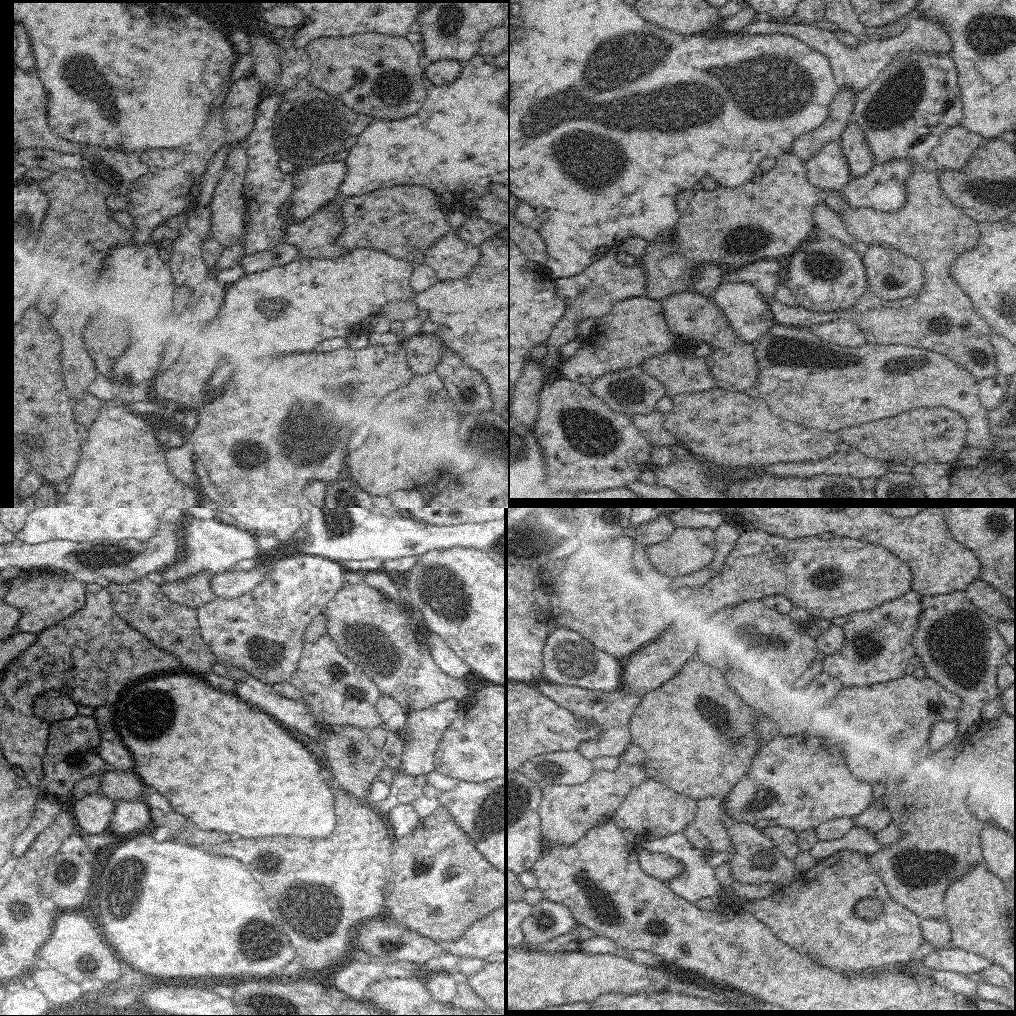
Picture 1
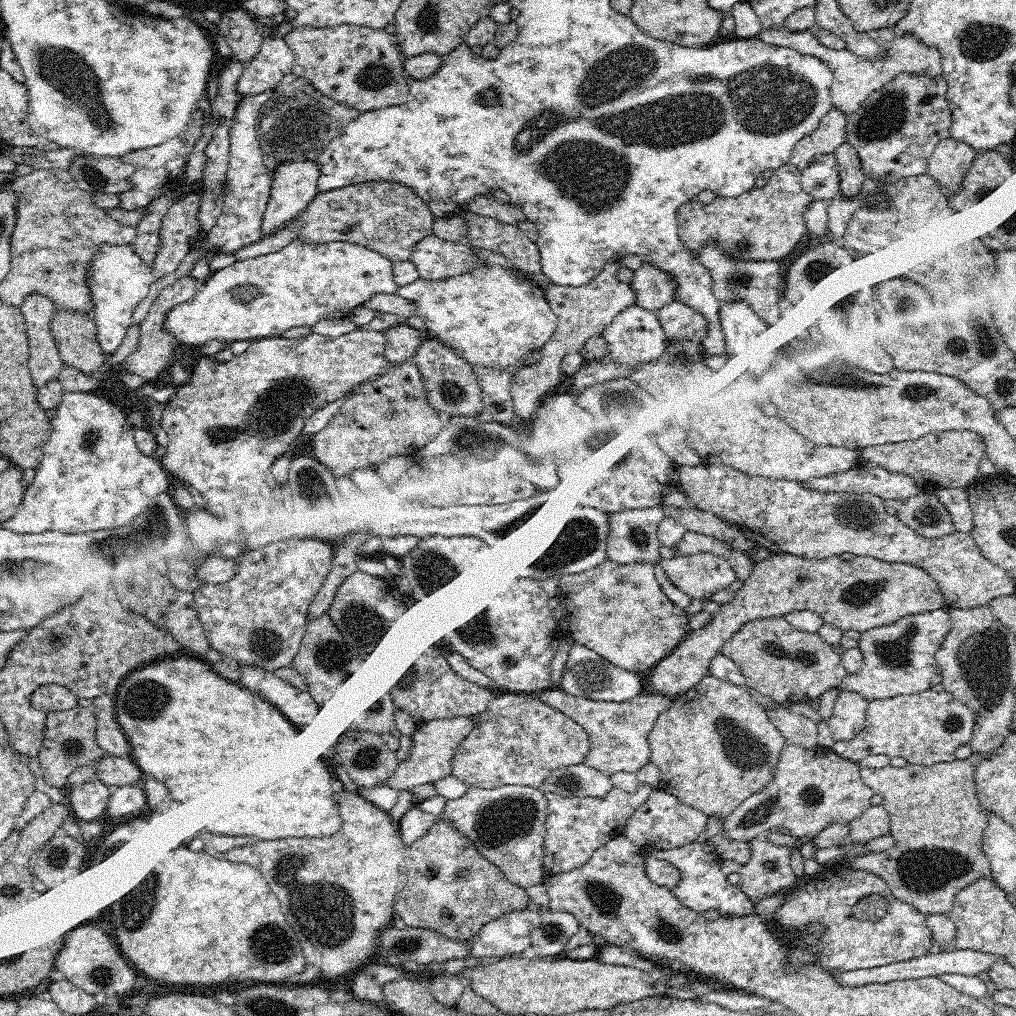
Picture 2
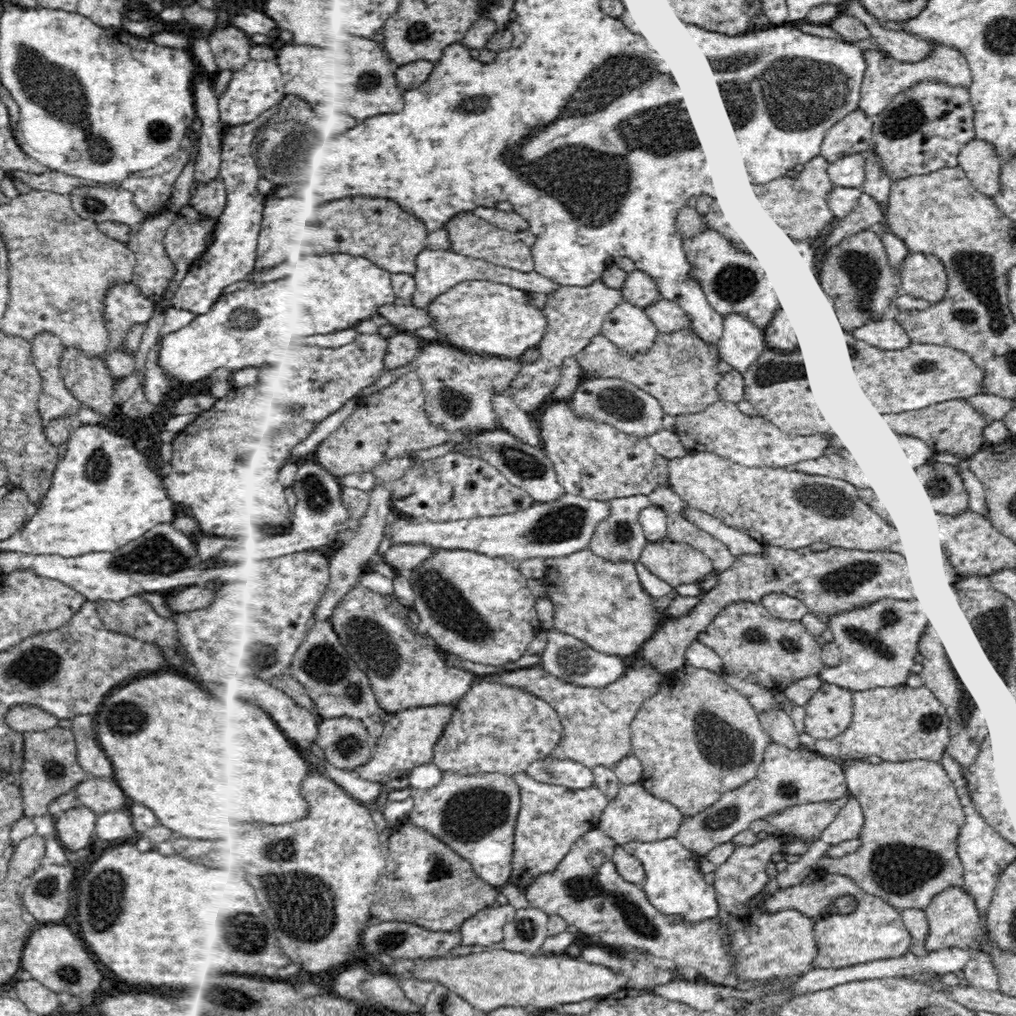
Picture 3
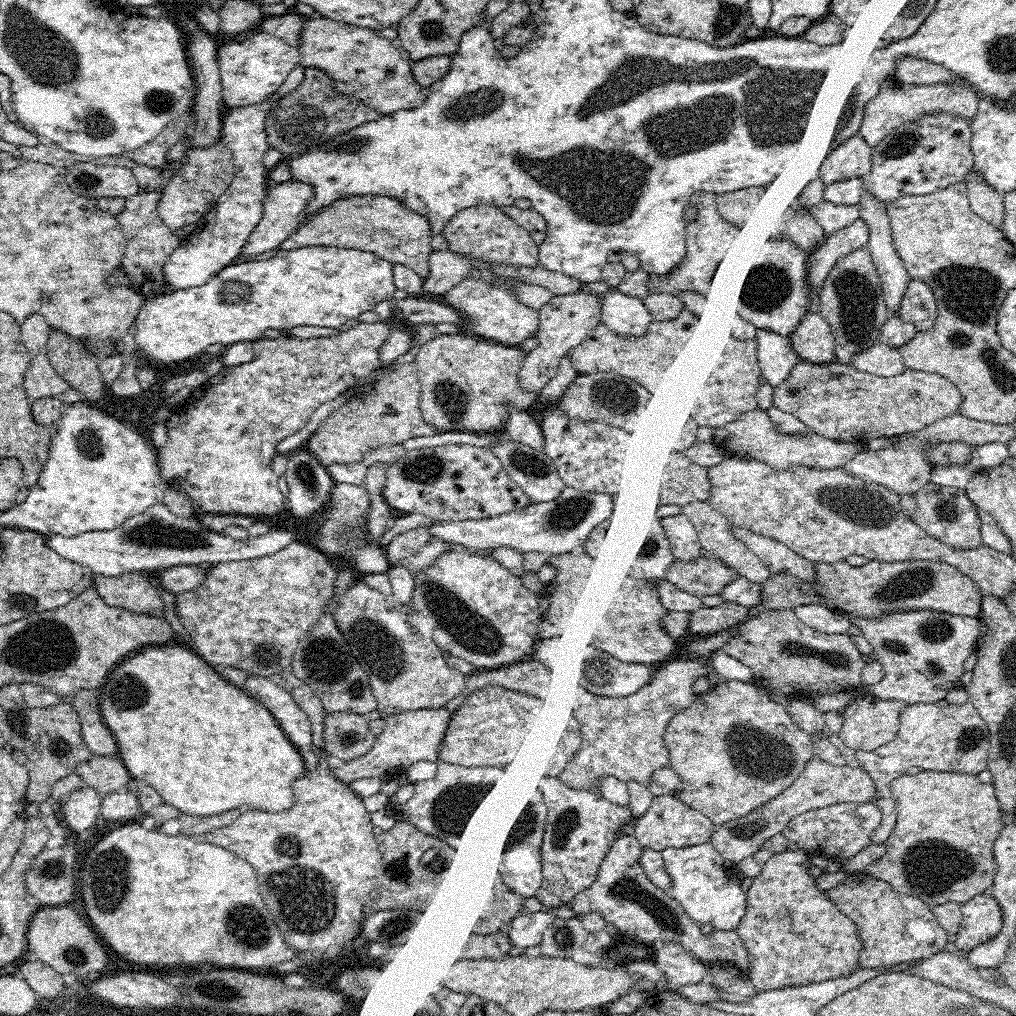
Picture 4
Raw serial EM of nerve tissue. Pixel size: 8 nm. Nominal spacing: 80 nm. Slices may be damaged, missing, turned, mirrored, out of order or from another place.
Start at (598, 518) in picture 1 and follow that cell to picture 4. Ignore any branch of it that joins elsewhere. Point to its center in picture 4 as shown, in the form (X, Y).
(645, 556)

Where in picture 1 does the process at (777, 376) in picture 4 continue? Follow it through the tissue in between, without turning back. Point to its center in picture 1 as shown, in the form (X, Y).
(748, 314)

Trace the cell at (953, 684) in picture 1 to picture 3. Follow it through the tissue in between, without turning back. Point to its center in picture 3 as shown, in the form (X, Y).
(987, 635)

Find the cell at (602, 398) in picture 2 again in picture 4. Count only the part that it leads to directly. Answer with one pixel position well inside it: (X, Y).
(607, 397)

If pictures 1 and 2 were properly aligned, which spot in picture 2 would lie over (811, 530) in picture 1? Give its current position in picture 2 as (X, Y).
(833, 549)

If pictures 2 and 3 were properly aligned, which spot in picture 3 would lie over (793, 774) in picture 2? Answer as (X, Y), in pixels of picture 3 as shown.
(769, 769)

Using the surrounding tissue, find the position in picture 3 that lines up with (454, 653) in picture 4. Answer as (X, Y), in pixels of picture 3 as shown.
(457, 653)

